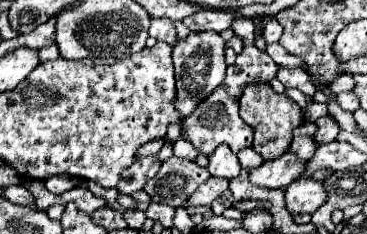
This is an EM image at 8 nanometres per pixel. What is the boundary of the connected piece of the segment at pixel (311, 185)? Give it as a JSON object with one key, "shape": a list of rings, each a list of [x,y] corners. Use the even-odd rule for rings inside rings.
{"shape":[[[301,178],[301,182],[293,182],[293,186],[285,190],[285,200],[287,210],[293,216],[303,212],[313,214],[327,202],[327,190],[323,188],[323,182],[317,182],[313,178]]]}

